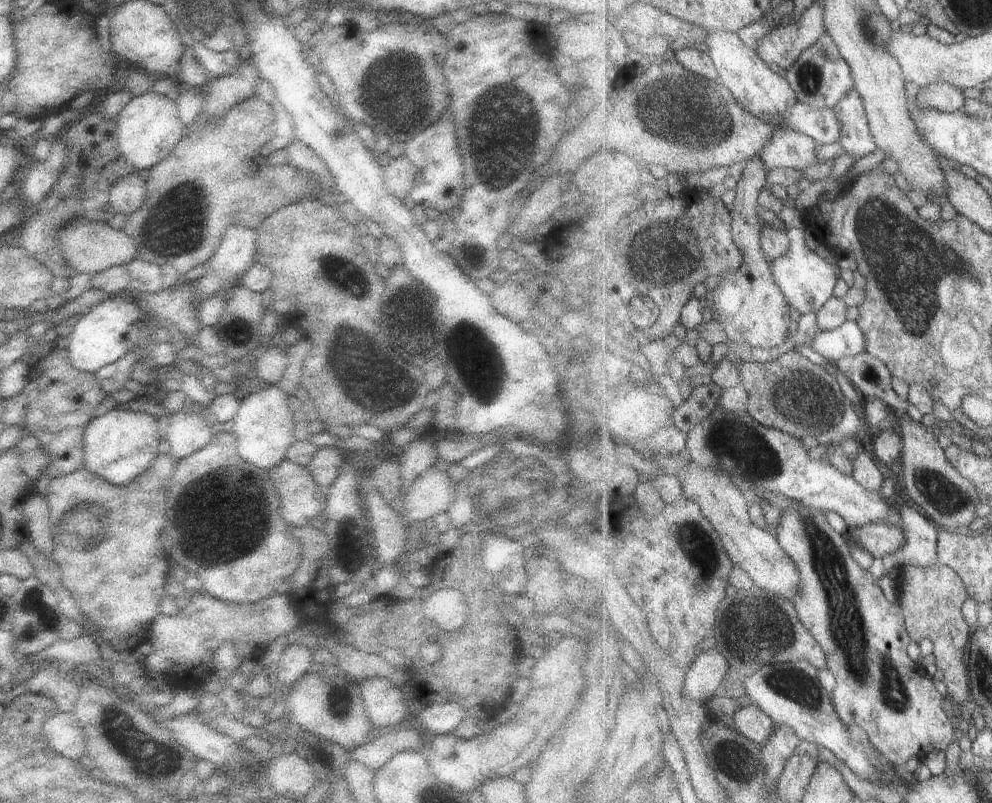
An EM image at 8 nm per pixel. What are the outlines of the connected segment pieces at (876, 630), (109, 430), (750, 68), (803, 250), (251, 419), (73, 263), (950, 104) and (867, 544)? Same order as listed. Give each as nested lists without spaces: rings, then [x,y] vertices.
[[[796,501],[782,503],[782,507],[779,526],[772,531],[800,570],[801,584],[794,603],[801,622],[826,652],[828,670],[836,679],[832,699],[839,719],[847,727],[856,725],[865,730],[871,746],[900,769],[913,755],[921,761],[931,752],[945,752],[954,742],[953,736],[965,735],[971,722],[966,718],[951,720],[945,710],[945,698],[937,692],[919,662],[907,656],[907,646],[912,639],[905,629],[898,604],[891,604],[873,576],[851,557],[847,538],[828,524],[823,510],[805,507]]]
[[[116,408],[101,417],[95,417],[84,431],[83,467],[89,473],[103,478],[103,481],[110,484],[128,486],[129,482],[144,474],[158,456],[157,446],[160,440],[158,428],[161,424],[160,420],[146,412],[117,410]]]
[[[709,30],[703,38],[703,44],[707,46],[707,54],[713,58],[719,70],[716,82],[727,86],[735,100],[749,112],[772,122],[776,127],[781,127],[781,116],[787,114],[787,110],[798,101],[798,96],[788,79],[780,76],[775,67],[765,62],[756,49],[747,46],[738,33]]]
[[[790,227],[787,234],[791,240],[791,248],[785,256],[770,260],[771,272],[793,310],[798,310],[801,314],[819,312],[831,298],[836,296],[836,288],[841,282],[839,273],[835,274],[833,266],[825,258],[815,254],[808,230]]]
[[[276,386],[241,397],[240,408],[232,419],[231,433],[236,439],[237,453],[244,462],[269,472],[285,457],[289,446],[295,441],[294,421],[286,404],[287,396]]]
[[[84,218],[71,222],[58,235],[61,259],[64,259],[74,274],[100,274],[115,266],[129,265],[138,254],[136,243],[122,230],[113,230],[109,224],[89,221]]]
[[[936,82],[920,87],[917,102],[923,108],[933,108],[939,112],[953,114],[953,112],[962,110],[967,102],[967,96],[965,96],[963,88],[959,88],[959,86],[948,82]]]
[[[872,521],[849,530],[853,540],[875,559],[882,559],[898,552],[906,544],[901,525]]]

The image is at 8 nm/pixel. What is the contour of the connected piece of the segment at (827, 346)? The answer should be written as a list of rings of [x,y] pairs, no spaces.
[[[847,321],[833,330],[818,331],[810,342],[813,351],[828,361],[858,356],[867,348],[867,336],[855,321]]]

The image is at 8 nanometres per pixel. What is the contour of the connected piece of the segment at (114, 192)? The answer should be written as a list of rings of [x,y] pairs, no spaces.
[[[132,173],[118,179],[108,192],[112,210],[129,217],[143,205],[146,198],[146,180]]]

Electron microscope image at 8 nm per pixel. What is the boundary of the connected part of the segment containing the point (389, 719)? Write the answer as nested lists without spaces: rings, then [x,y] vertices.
[[[379,676],[365,678],[358,686],[365,712],[376,730],[404,724],[409,700],[404,690]]]

